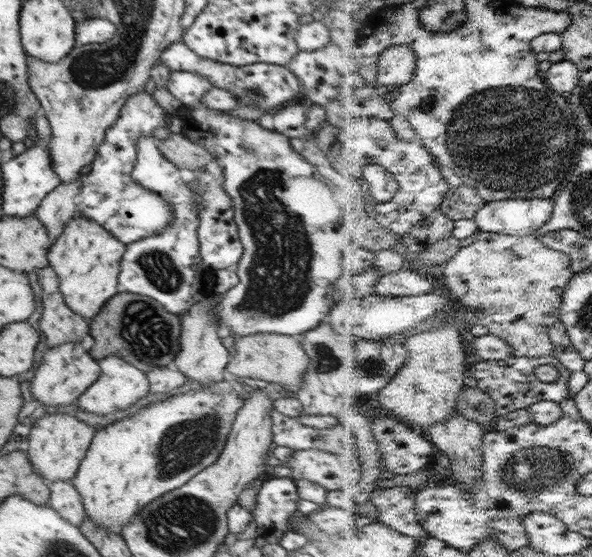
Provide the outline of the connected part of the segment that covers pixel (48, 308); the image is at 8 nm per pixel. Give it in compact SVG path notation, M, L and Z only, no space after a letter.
M52 266L41 269L39 284L42 288L42 318L39 328L46 336L48 349L67 343L82 343L90 335L90 322L70 311L64 303L59 280Z

